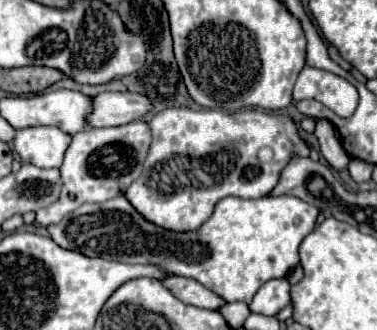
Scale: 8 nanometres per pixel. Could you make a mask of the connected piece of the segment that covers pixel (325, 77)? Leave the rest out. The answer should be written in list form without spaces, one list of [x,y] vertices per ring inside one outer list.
[[[305,65],[293,87],[293,99],[315,99],[340,117],[348,118],[355,111],[359,95],[343,77]]]

